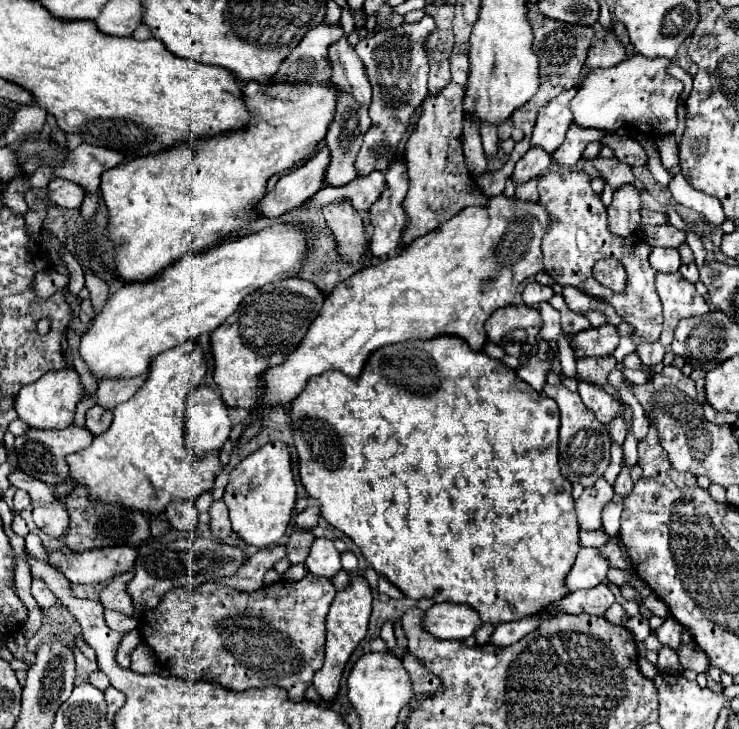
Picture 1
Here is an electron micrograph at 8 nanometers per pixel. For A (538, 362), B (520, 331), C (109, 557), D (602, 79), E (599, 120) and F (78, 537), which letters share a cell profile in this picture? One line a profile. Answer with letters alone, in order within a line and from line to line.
A
B
C
D E
F

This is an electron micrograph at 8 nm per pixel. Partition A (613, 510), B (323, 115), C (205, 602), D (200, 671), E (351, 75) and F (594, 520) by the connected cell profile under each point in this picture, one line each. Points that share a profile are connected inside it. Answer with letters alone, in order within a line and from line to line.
A
B
C D
E
F

